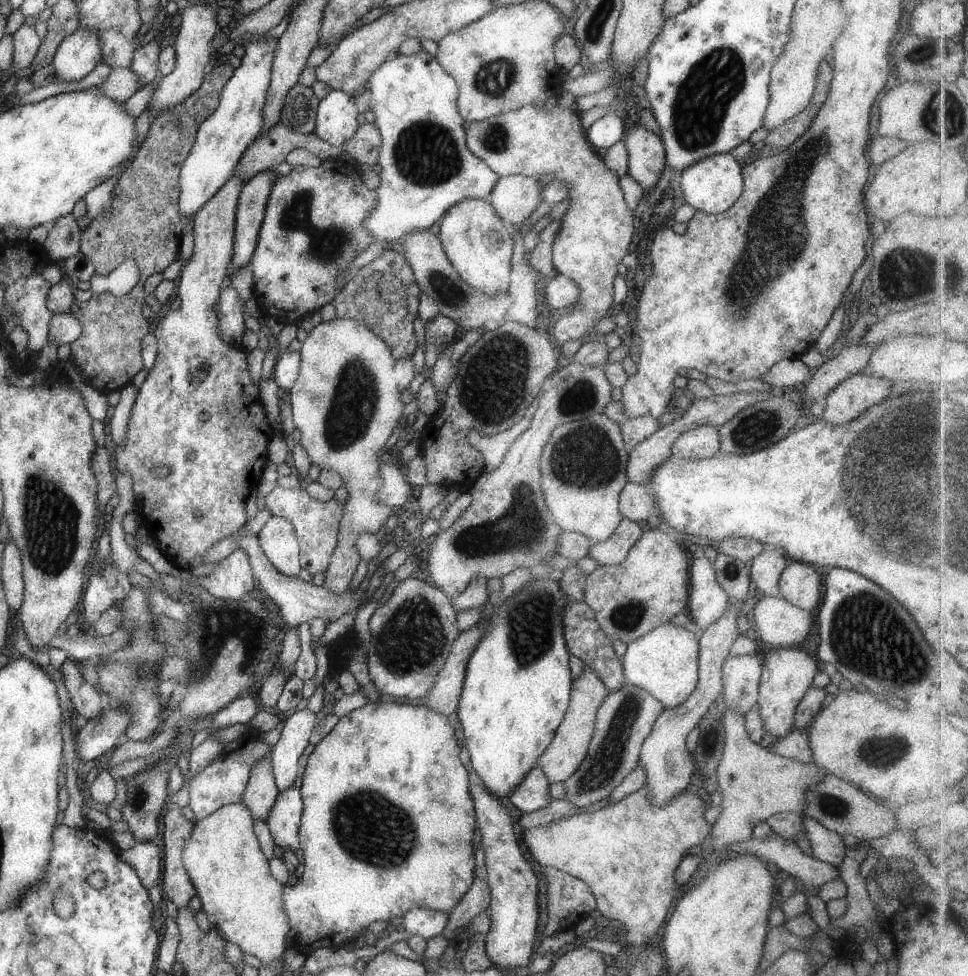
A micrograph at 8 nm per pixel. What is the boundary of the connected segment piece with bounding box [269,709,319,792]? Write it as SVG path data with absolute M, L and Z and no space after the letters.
M302 709L293 712L282 722L279 739L269 752L278 792L292 786L297 774L297 758L308 745L311 729L318 716L308 709Z

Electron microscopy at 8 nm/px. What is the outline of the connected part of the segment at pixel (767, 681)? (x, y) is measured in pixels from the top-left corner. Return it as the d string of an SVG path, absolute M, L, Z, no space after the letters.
M800 646L772 649L762 659L762 669L756 700L764 731L778 740L792 728L793 715L799 700L812 686L812 678L818 672L815 660Z

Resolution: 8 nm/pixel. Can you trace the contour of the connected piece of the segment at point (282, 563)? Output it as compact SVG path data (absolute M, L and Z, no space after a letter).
M271 515L256 537L268 561L281 574L297 577L301 570L298 540L293 525L288 520Z

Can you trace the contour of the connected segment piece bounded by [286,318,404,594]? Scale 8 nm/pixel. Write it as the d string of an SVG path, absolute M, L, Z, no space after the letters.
M335 318L316 324L298 351L300 356L296 381L287 391L291 405L292 423L300 432L300 445L307 452L310 462L320 469L334 471L342 478L348 495L343 505L341 524L337 533L335 548L332 550L329 564L324 572L325 582L321 586L333 594L342 593L348 587L349 580L355 572L360 554L356 551L355 541L361 533L375 533L384 526L387 517L397 512L396 509L380 503L376 493L382 485L378 468L386 453L381 451L385 441L391 436L401 414L403 403L399 399L400 390L395 386L392 370L394 358L391 349L374 332L360 325L352 318Z

